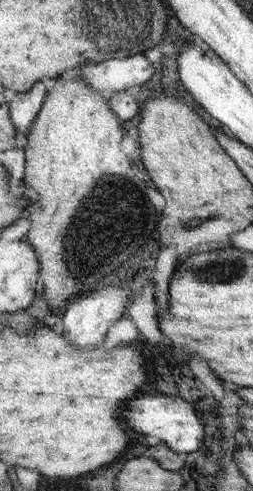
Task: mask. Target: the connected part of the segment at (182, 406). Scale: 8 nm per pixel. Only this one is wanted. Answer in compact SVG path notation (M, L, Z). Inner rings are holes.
M144 390L140 396L130 399L124 409L124 421L132 430L159 438L159 444L147 448L146 457L154 458L164 468L179 471L184 466L183 453L196 452L202 448L206 432L204 432L204 424L200 422L200 415L192 404L178 397L172 399L165 394L160 396L146 394Z

